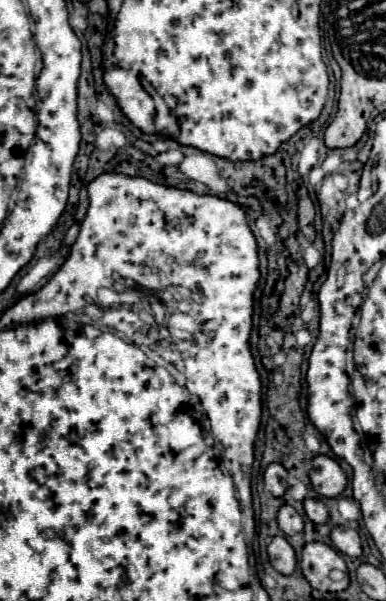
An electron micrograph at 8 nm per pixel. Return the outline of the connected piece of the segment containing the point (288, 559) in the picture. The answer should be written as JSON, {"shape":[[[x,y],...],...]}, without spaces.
{"shape":[[[275,536],[269,544],[269,562],[279,574],[293,574],[297,566],[297,556],[291,544],[283,536]]]}

